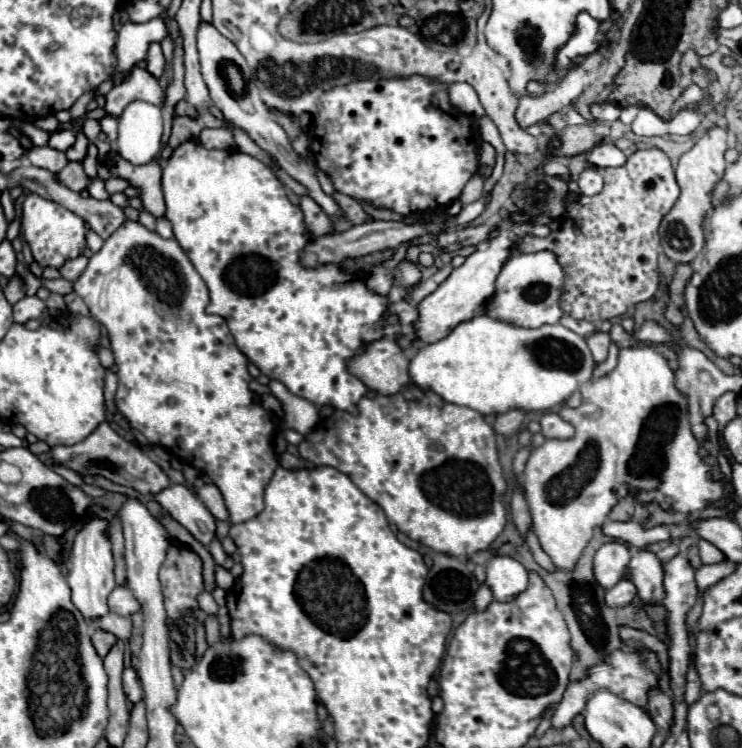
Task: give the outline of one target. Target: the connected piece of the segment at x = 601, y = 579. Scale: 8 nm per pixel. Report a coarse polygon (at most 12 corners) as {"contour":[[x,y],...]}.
{"contour":[[621,541],[605,543],[593,559],[595,581],[611,589],[631,553]]}

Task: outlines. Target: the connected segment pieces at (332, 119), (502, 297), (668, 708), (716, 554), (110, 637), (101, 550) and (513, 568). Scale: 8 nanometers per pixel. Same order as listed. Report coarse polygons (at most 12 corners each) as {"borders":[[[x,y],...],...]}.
{"borders":[[[425,77],[321,95],[311,157],[399,215],[459,199],[473,121]],[[551,251],[517,253],[485,315],[557,323],[563,269]],[[659,687],[649,691],[647,711],[657,727],[673,723],[673,701]],[[699,539],[703,563],[721,563],[725,555],[709,541]],[[107,631],[91,635],[97,655],[105,657],[117,637]],[[109,523],[75,535],[67,583],[87,621],[109,613],[117,587]],[[493,555],[485,585],[493,599],[527,589],[527,569],[509,555]]]}

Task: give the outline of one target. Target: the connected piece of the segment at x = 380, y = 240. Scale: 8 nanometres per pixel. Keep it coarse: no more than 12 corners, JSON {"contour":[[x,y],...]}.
{"contour":[[367,221],[343,233],[313,237],[305,267],[397,249],[447,225]]}

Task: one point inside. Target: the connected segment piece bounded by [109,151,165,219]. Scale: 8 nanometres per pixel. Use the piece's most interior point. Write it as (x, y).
(147, 178)

